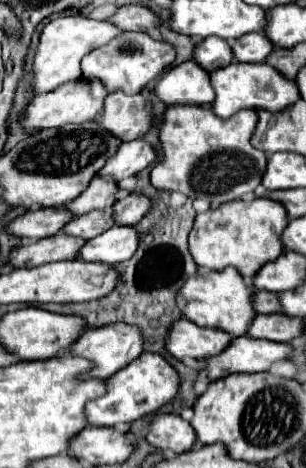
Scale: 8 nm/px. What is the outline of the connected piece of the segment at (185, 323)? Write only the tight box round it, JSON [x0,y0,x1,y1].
[166,319,232,359]

